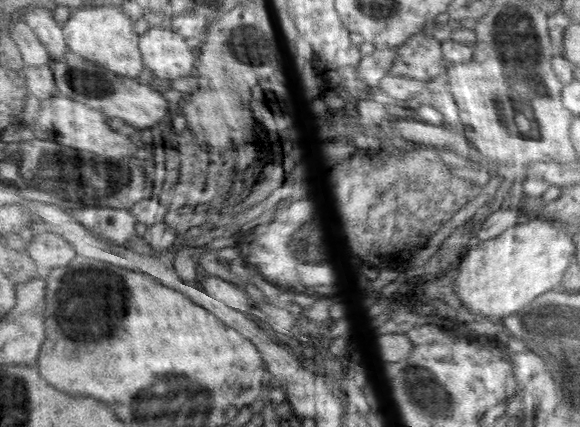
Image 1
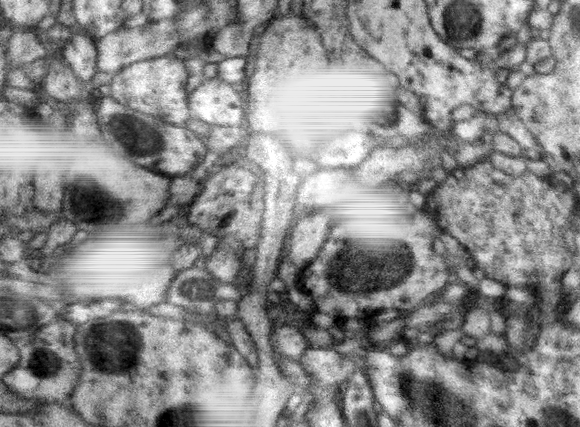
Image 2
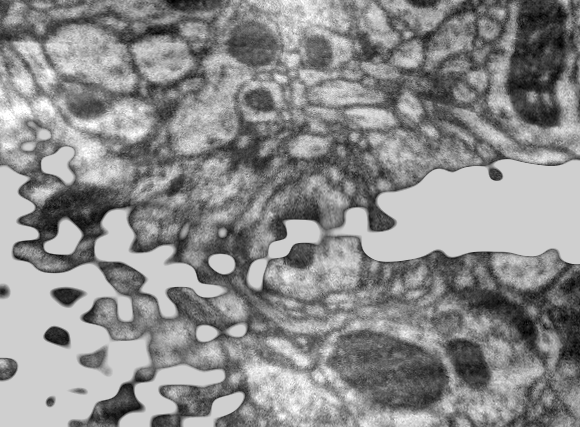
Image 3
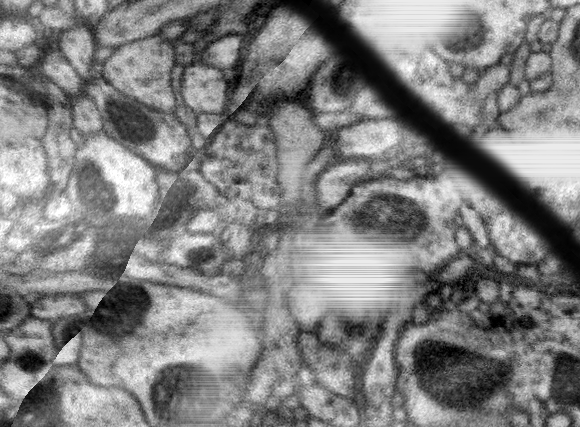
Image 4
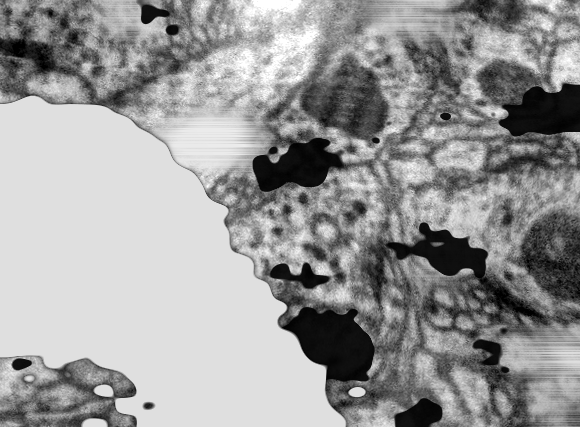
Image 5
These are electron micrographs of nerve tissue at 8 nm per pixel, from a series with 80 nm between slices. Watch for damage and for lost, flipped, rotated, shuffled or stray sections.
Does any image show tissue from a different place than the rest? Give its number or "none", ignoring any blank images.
5

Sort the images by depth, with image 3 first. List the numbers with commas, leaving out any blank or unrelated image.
3, 1, 4, 2

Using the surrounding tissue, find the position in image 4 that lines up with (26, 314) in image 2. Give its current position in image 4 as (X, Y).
(4, 303)

